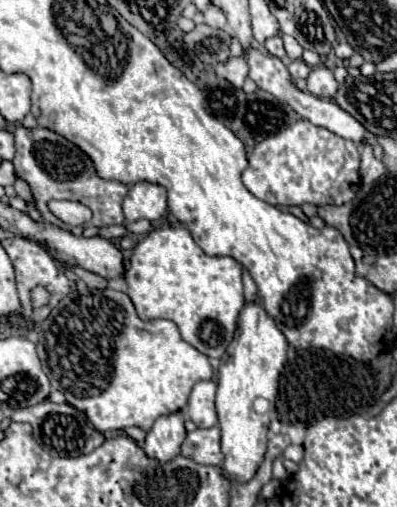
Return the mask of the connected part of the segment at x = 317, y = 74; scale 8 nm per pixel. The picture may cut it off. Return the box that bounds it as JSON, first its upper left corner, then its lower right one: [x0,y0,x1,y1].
[307,66,339,98]

